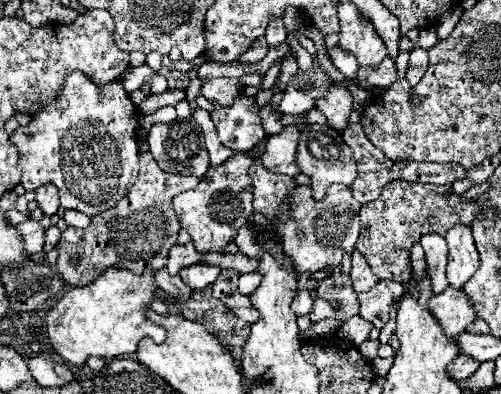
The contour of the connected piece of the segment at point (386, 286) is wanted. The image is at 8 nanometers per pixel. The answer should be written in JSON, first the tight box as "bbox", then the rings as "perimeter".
{"bbox":[358,280,404,329],"perimeter":[[[380,280],[368,293],[358,295],[360,303],[360,317],[370,321],[375,328],[382,329],[388,322],[390,306],[396,299],[403,294],[404,285],[401,283]]]}

